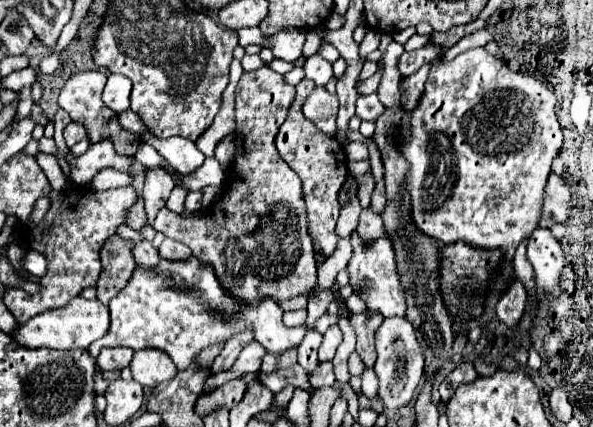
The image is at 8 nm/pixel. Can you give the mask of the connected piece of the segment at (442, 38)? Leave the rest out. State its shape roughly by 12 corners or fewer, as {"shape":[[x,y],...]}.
{"shape":[[475,19],[471,25],[433,33],[435,45],[453,47],[465,35],[487,27],[487,19]]}

